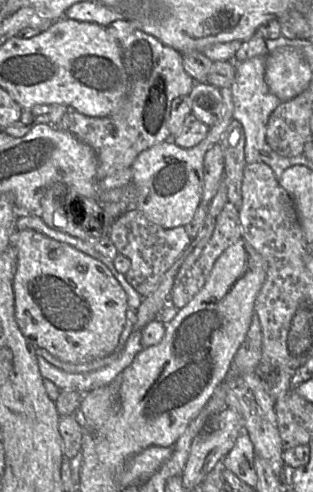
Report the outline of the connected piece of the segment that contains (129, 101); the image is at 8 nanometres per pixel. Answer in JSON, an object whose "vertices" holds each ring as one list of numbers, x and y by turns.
{"vertices":[[117,20,106,27,117,41,128,78,126,94,115,111,107,117,89,117,68,108,60,122,54,127,76,137,93,149,98,159,97,180,100,182,114,172,131,167,135,158,144,150,171,139,168,129,171,103,173,99,188,95,195,85,194,79,186,73,182,63,182,53,164,45,156,37,138,29,129,20]]}

